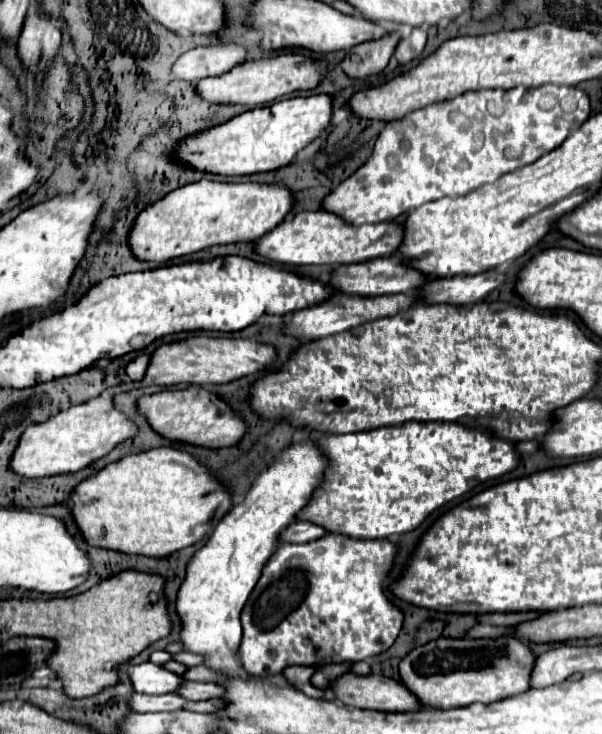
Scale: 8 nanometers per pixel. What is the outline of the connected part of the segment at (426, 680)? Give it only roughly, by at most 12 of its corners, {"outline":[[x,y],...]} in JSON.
{"outline":[[438,638],[400,662],[430,708],[530,690],[518,638]]}

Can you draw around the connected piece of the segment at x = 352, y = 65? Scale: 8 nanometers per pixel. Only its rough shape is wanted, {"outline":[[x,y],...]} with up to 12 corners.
{"outline":[[398,32],[354,46],[342,62],[350,78],[380,74],[400,40]]}

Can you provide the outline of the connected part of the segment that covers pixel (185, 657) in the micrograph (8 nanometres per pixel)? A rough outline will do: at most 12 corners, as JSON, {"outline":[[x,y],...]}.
{"outline":[[190,652],[174,654],[178,662],[188,668],[204,662],[200,654]]}

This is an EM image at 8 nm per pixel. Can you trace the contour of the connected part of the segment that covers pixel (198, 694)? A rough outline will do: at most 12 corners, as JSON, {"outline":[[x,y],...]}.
{"outline":[[184,682],[176,692],[188,700],[222,696],[226,688],[214,682]]}

